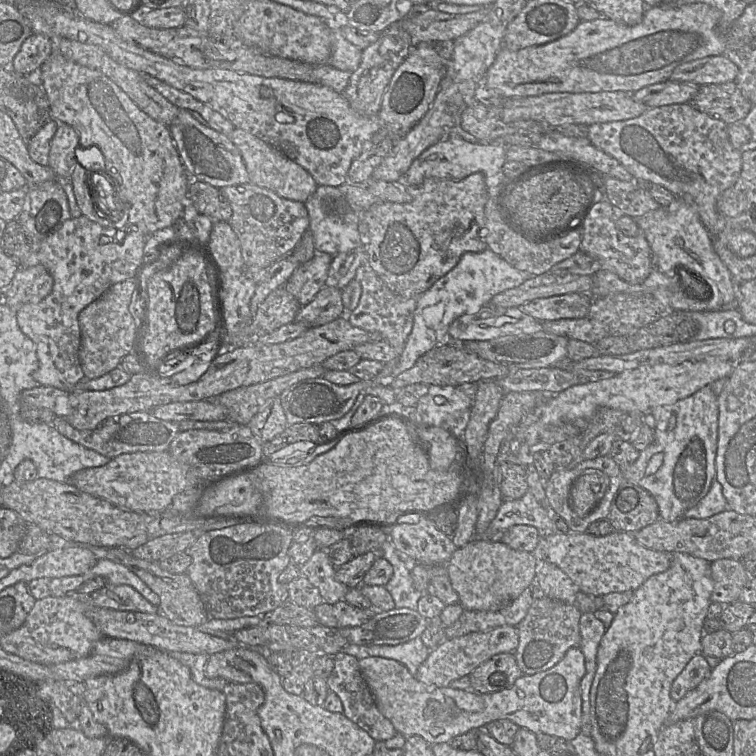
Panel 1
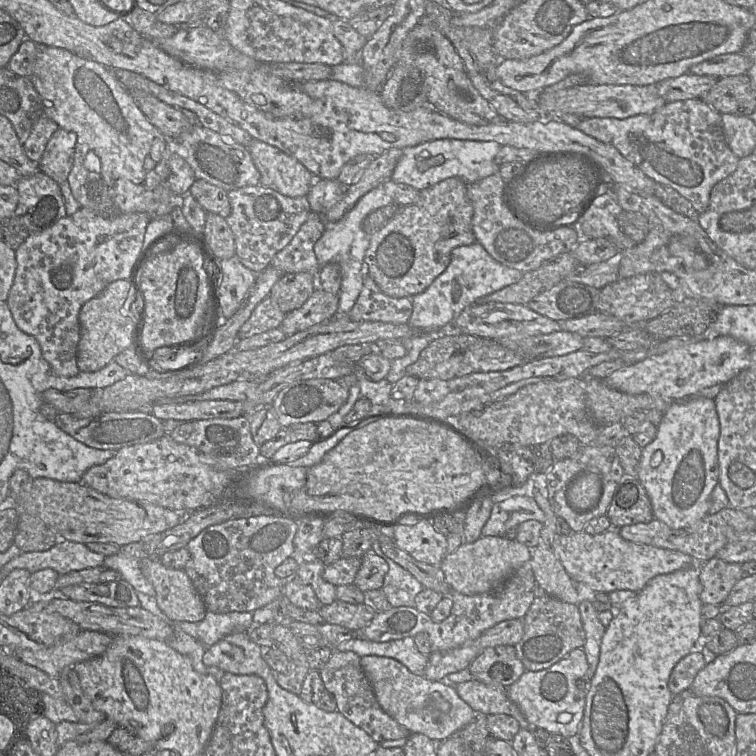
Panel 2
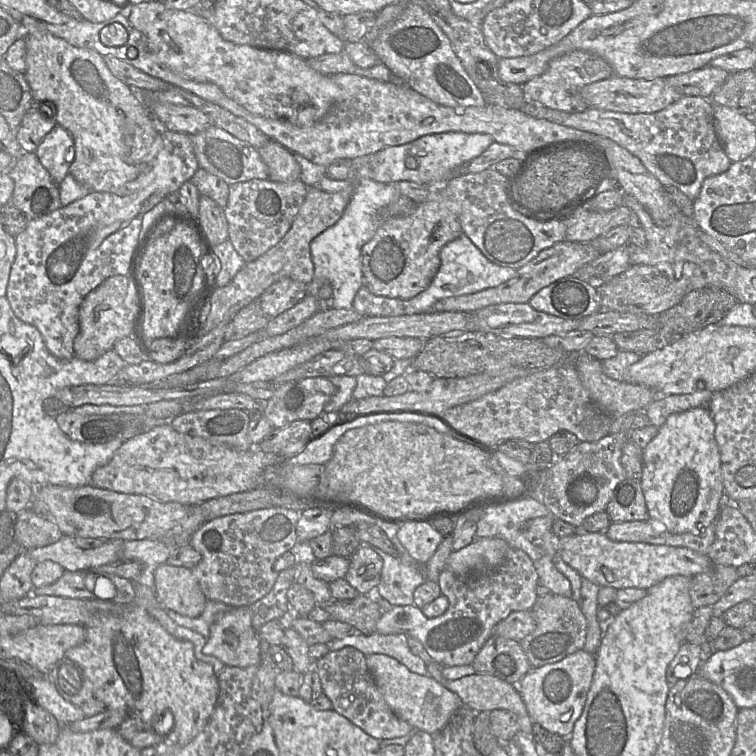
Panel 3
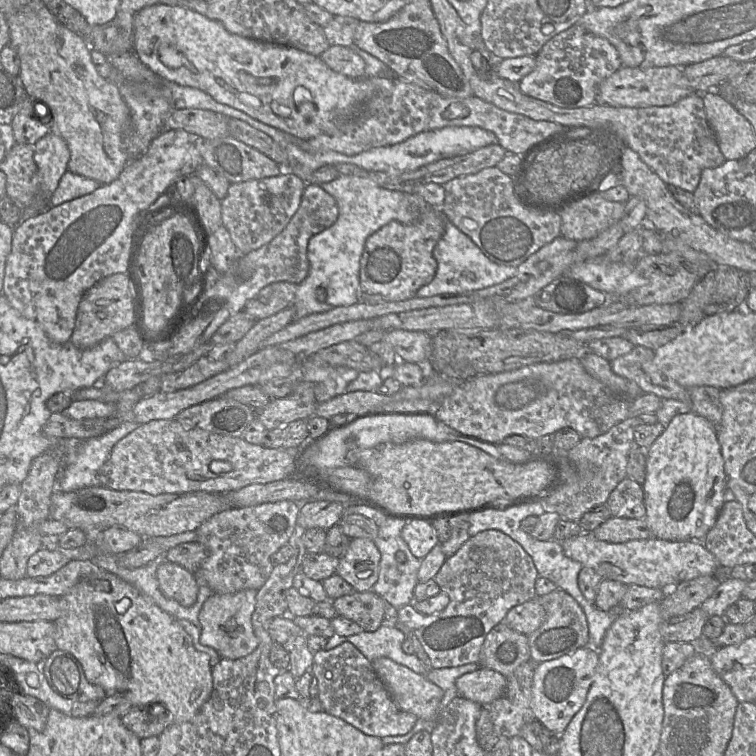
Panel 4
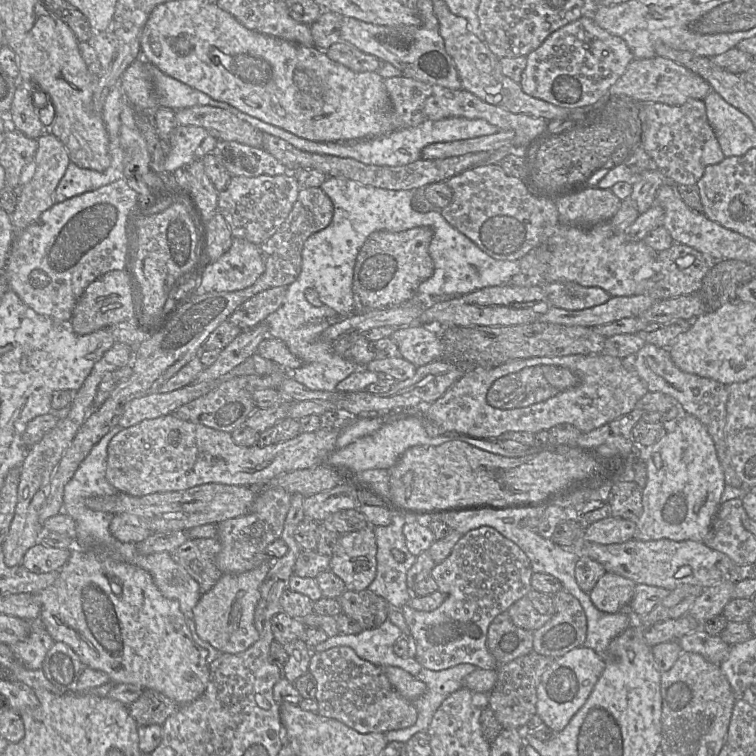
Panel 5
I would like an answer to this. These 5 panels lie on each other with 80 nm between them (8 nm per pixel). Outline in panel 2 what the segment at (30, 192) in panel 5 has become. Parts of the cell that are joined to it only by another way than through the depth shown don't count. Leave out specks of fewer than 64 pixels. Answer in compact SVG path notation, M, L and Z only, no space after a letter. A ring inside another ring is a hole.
M58 127L47 142L38 162L40 171L58 184L66 181L72 167L76 141L77 136L74 132Z

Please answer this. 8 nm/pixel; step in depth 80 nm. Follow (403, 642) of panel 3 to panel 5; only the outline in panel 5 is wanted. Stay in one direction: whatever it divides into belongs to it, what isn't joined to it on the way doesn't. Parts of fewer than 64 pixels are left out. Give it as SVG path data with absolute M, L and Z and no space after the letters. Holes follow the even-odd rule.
M387 619L375 629L364 629L359 634L337 634L312 647L313 652L329 650L337 646L352 648L362 659L379 667L396 666L413 676L423 668L414 657L402 658L393 651L394 643L403 637L402 631Z

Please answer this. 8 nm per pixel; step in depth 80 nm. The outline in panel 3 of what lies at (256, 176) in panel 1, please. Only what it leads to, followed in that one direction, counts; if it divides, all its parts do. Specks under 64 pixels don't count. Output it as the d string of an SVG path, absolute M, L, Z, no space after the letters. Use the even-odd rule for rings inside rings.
M269 141L257 150L268 168L268 179L276 182L300 179L301 168L292 152L275 141Z

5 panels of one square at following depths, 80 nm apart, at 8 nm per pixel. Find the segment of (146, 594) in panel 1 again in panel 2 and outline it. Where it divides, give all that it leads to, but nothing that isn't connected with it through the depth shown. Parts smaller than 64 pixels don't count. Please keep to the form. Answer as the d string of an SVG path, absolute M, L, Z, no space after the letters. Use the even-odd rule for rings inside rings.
M141 542L130 543L119 547L116 554L105 557L102 566L118 571L122 579L130 583L135 591L156 598L153 585L140 569L140 560L146 557Z

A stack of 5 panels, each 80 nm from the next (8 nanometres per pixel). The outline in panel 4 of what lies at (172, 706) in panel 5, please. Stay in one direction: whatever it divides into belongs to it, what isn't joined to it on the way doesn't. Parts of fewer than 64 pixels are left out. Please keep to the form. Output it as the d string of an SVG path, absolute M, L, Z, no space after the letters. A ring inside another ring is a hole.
M152 704L150 707L132 706L121 717L121 721L139 739L159 737L165 729L166 713L162 704Z

